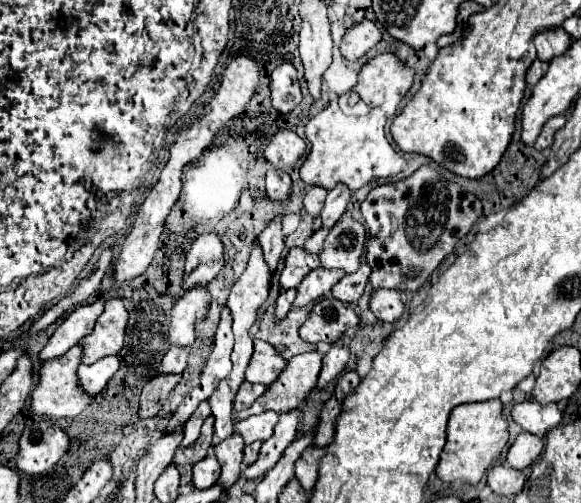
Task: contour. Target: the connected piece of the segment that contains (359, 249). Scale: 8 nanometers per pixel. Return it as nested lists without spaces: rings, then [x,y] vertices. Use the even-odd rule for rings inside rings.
[[[344,214],[330,234],[324,240],[324,248],[320,252],[320,260],[324,268],[340,268],[346,274],[352,274],[360,266],[360,256],[364,252],[366,230],[360,222],[356,222],[350,214]]]

